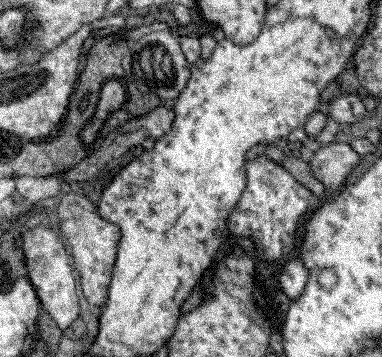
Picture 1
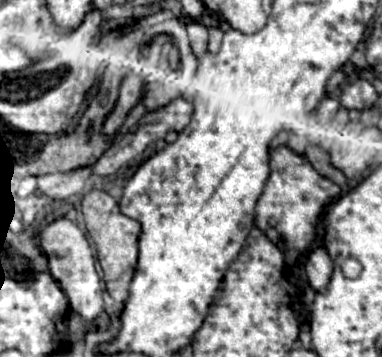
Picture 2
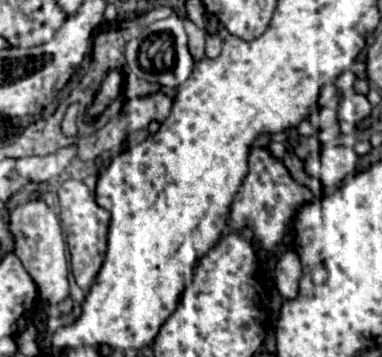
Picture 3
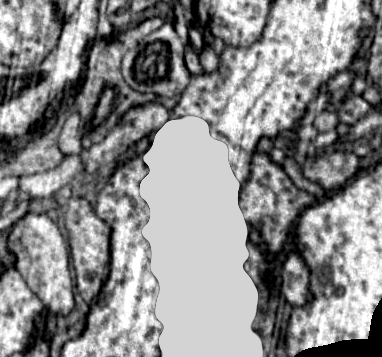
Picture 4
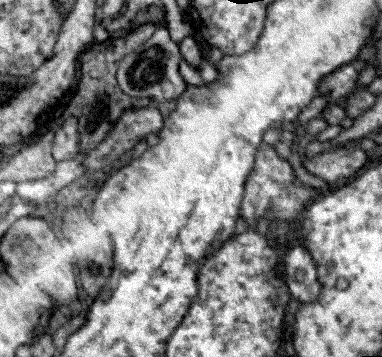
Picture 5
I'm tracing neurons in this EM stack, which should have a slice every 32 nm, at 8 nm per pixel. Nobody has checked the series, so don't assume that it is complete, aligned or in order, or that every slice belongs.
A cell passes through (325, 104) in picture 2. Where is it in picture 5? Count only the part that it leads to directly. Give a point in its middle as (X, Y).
(333, 115)

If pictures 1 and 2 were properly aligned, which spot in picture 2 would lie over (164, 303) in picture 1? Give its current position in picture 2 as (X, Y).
(190, 297)

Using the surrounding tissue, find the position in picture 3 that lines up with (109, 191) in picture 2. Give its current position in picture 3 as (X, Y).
(84, 179)

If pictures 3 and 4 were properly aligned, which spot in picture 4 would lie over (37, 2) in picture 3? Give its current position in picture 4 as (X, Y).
(30, 20)

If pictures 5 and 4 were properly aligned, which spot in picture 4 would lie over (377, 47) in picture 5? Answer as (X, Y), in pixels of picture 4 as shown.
(372, 53)

